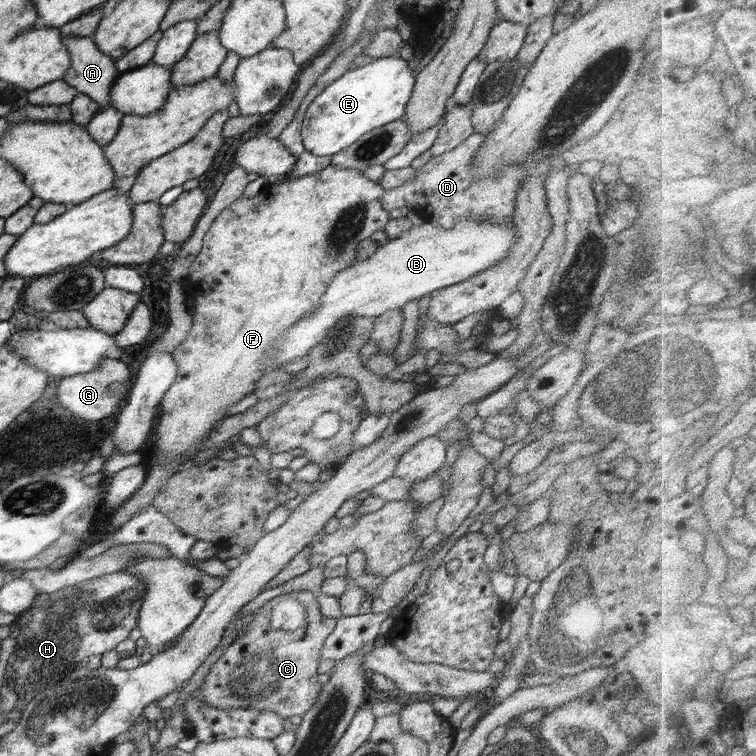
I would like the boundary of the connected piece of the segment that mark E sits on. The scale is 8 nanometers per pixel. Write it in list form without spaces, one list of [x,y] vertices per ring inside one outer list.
[[[399,54],[382,57],[348,69],[309,104],[302,119],[301,135],[305,150],[316,156],[333,156],[354,144],[363,134],[393,120],[404,118],[416,71]]]

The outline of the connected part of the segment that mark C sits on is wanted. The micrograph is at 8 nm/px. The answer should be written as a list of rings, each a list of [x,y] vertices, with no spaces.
[[[262,606],[256,611],[255,616],[247,628],[247,632],[236,638],[227,649],[223,651],[222,657],[216,662],[201,684],[201,697],[204,702],[216,708],[246,708],[252,707],[261,711],[272,711],[280,713],[284,718],[290,716],[303,716],[314,706],[318,700],[323,684],[318,681],[318,666],[320,661],[320,649],[325,638],[331,634],[337,623],[337,618],[327,617],[320,614],[318,608],[310,615],[310,632],[306,628],[302,630],[286,631],[286,636],[278,636],[278,629],[266,622],[264,611],[268,606]]]

